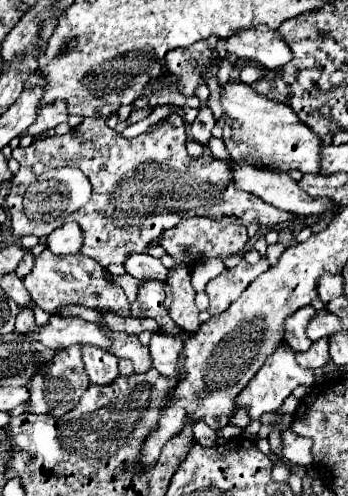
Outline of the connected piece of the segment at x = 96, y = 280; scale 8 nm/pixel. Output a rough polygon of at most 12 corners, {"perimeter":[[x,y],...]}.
{"perimeter":[[85,255],[35,257],[23,279],[45,313],[83,305],[131,317],[117,283]]}

